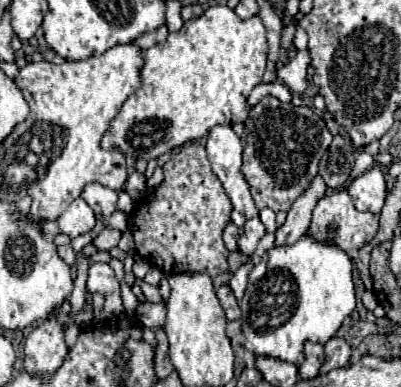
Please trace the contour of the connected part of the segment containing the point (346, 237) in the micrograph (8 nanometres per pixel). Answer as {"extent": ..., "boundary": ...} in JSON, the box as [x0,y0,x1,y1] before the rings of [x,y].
{"extent":[308,191,378,253],"boundary":[[[338,191],[332,197],[322,197],[318,201],[308,233],[322,241],[326,239],[326,227],[330,223],[338,225],[334,243],[346,253],[358,251],[378,233],[378,215],[372,215],[370,211],[356,211],[346,191]]]}

